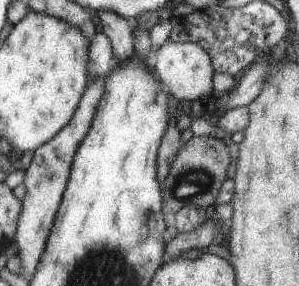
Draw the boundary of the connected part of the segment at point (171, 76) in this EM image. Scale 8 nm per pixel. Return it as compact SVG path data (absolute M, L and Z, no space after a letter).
M170 39L161 43L156 53L153 72L162 83L164 91L180 101L196 101L202 97L210 97L214 92L212 61L208 52L194 42L174 42Z

